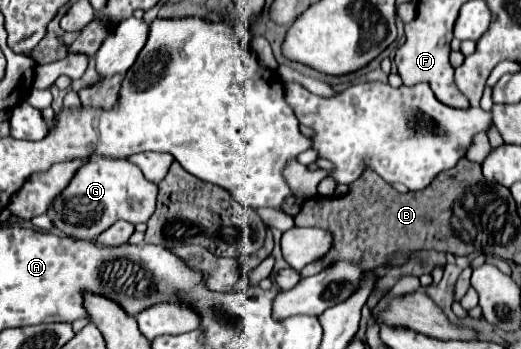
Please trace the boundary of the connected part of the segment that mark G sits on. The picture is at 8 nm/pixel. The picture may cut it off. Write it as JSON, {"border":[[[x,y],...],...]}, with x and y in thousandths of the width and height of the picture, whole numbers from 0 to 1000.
{"border":[[[188,456],[157,473],[96,605],[104,650],[146,685],[184,685],[226,628],[253,645],[280,639],[299,599],[303,530],[276,513],[273,490],[242,456]]]}

